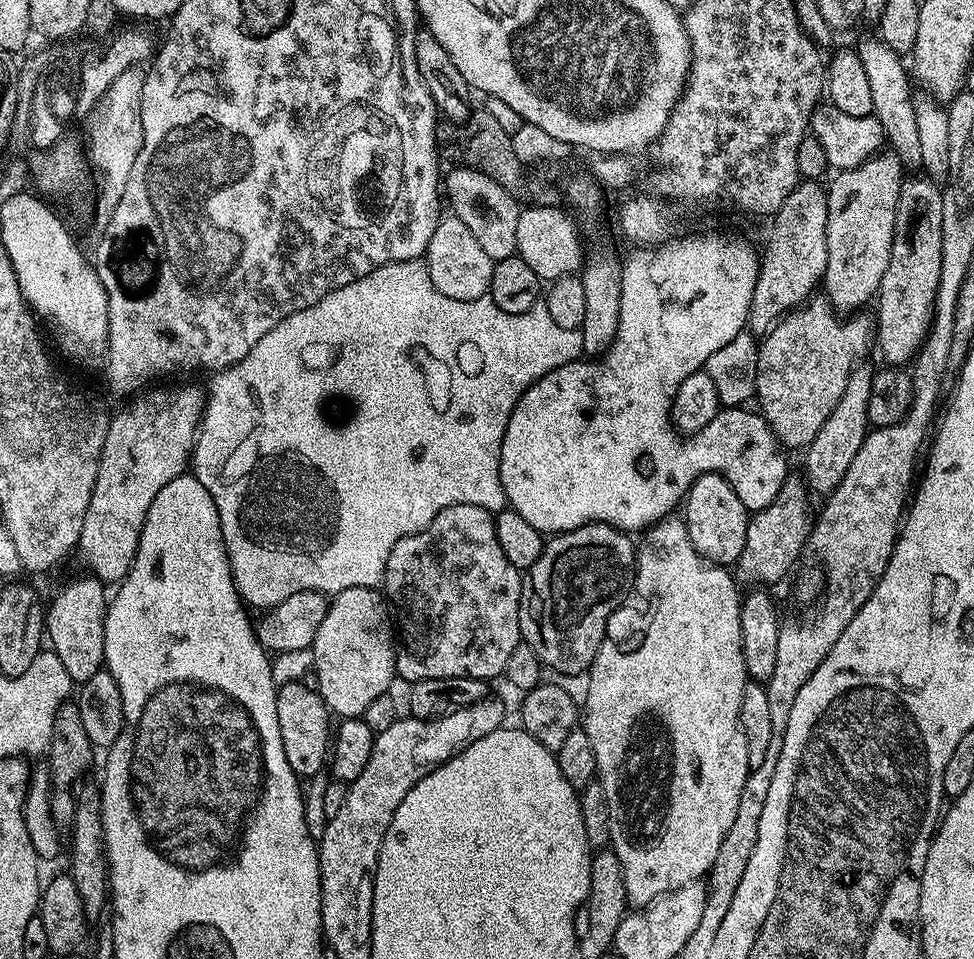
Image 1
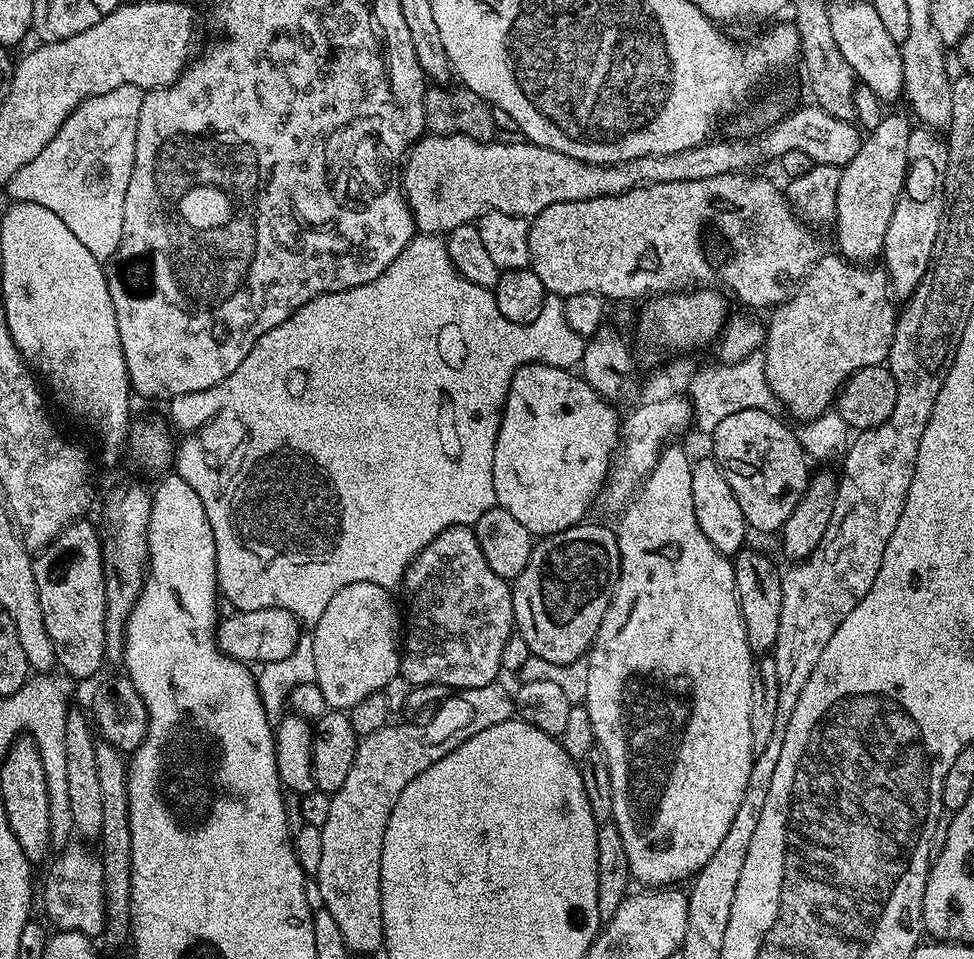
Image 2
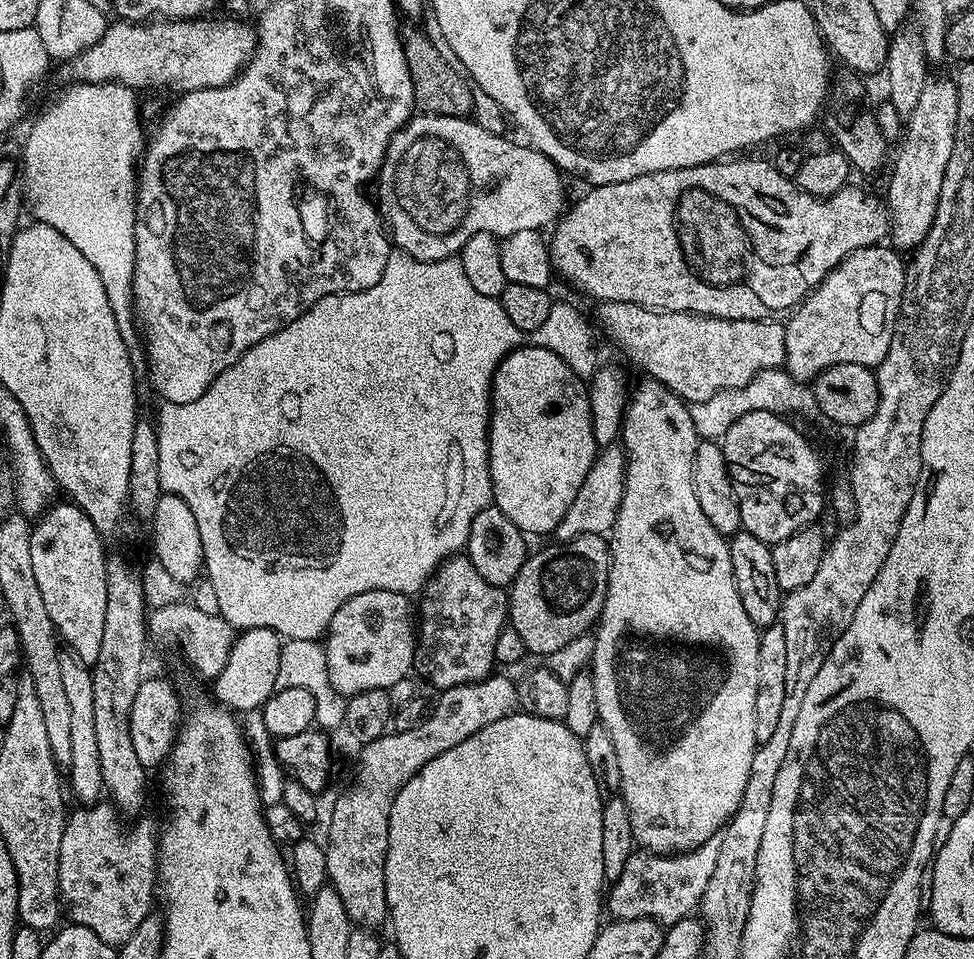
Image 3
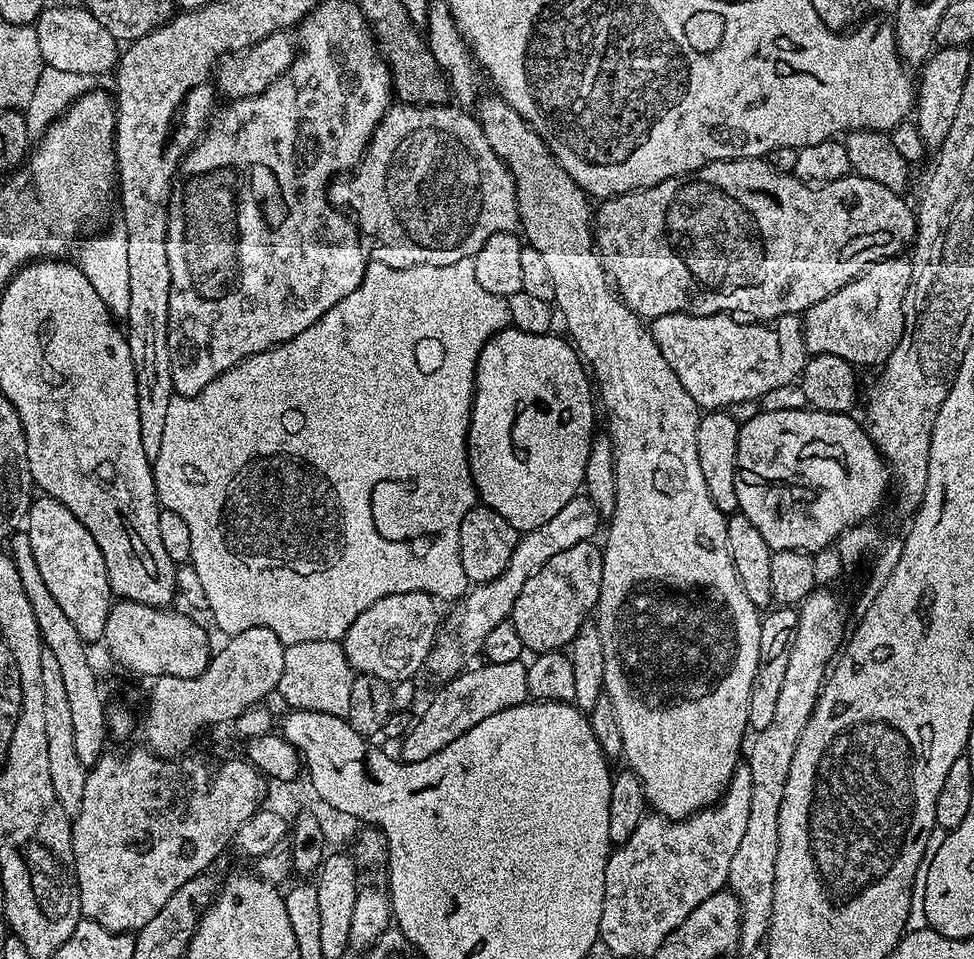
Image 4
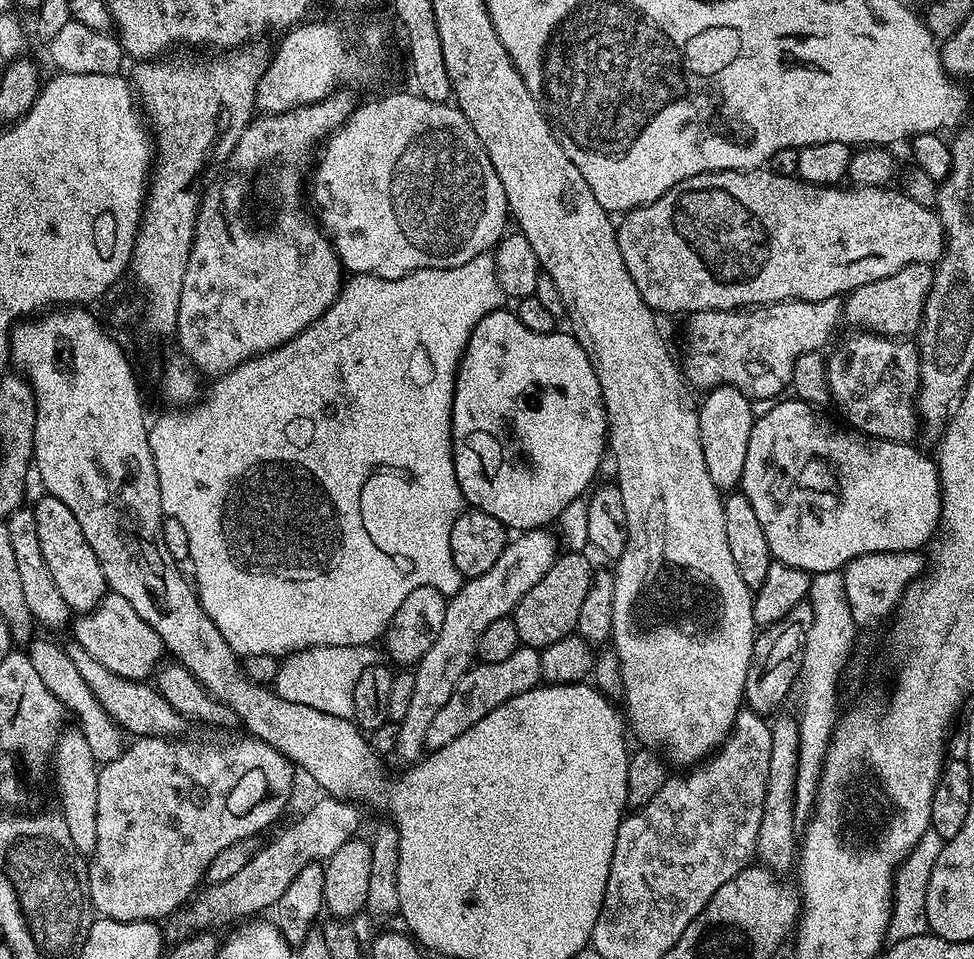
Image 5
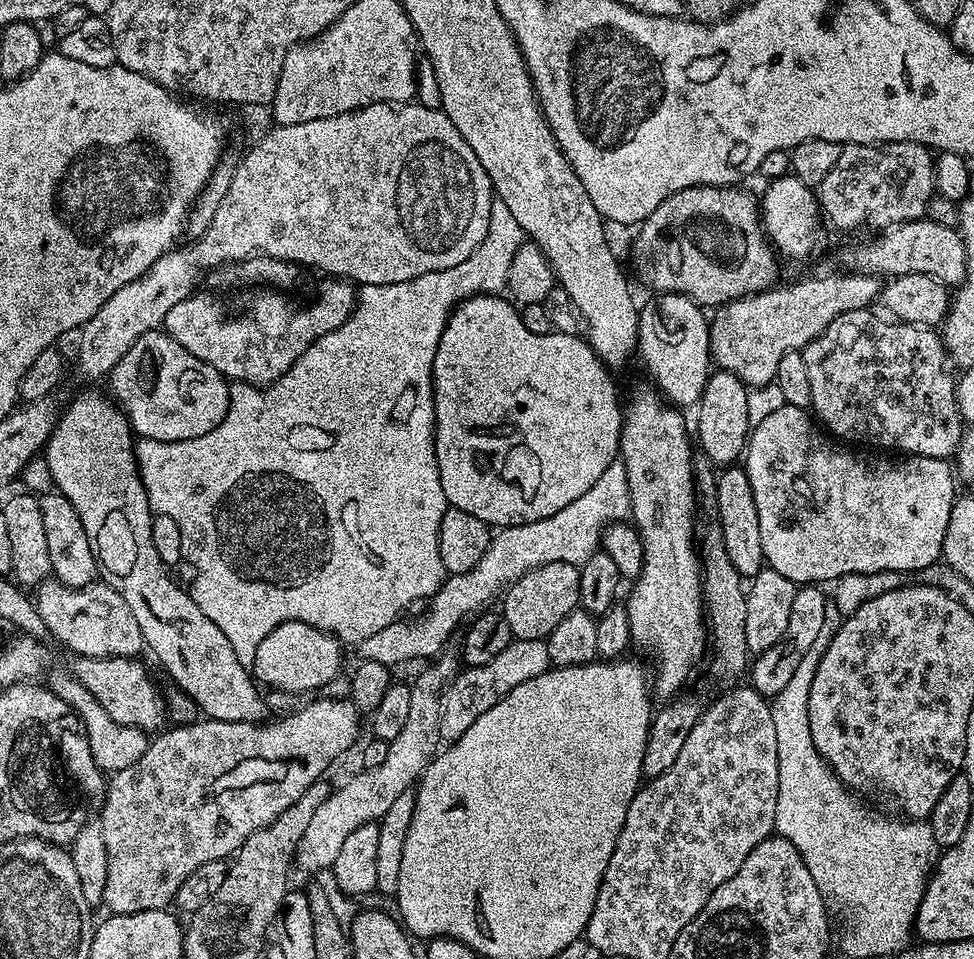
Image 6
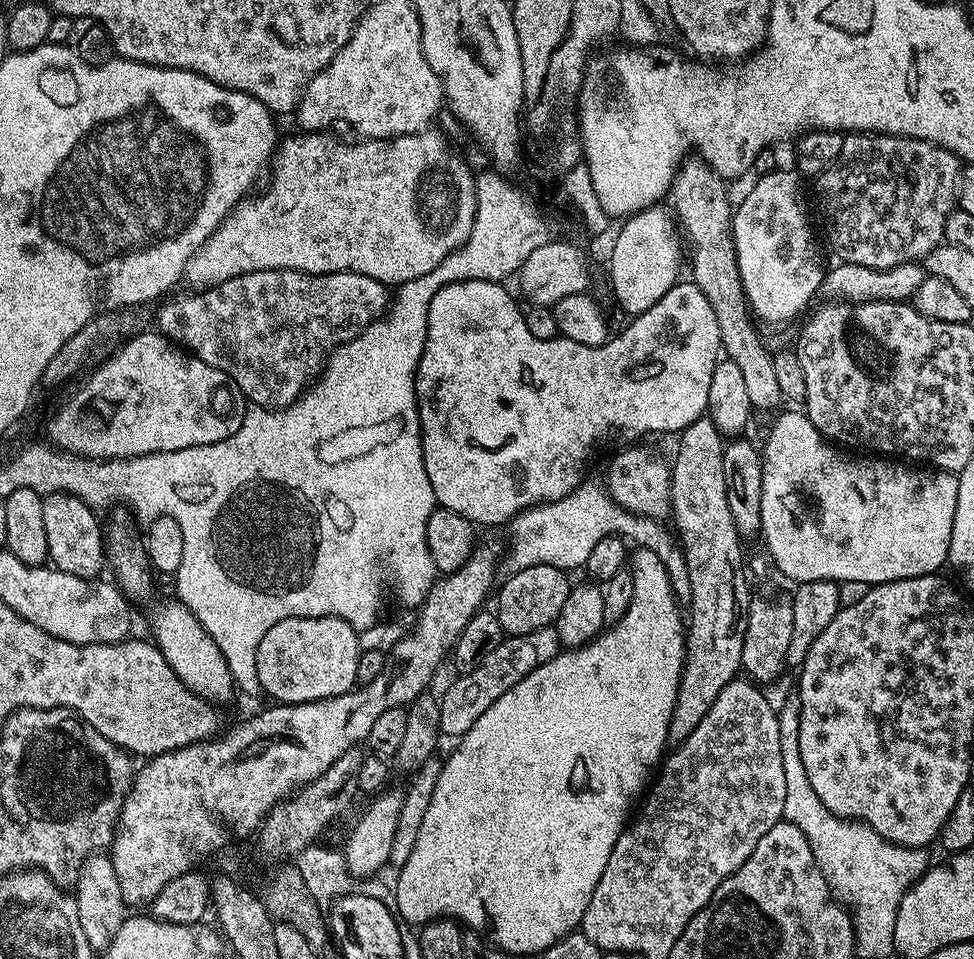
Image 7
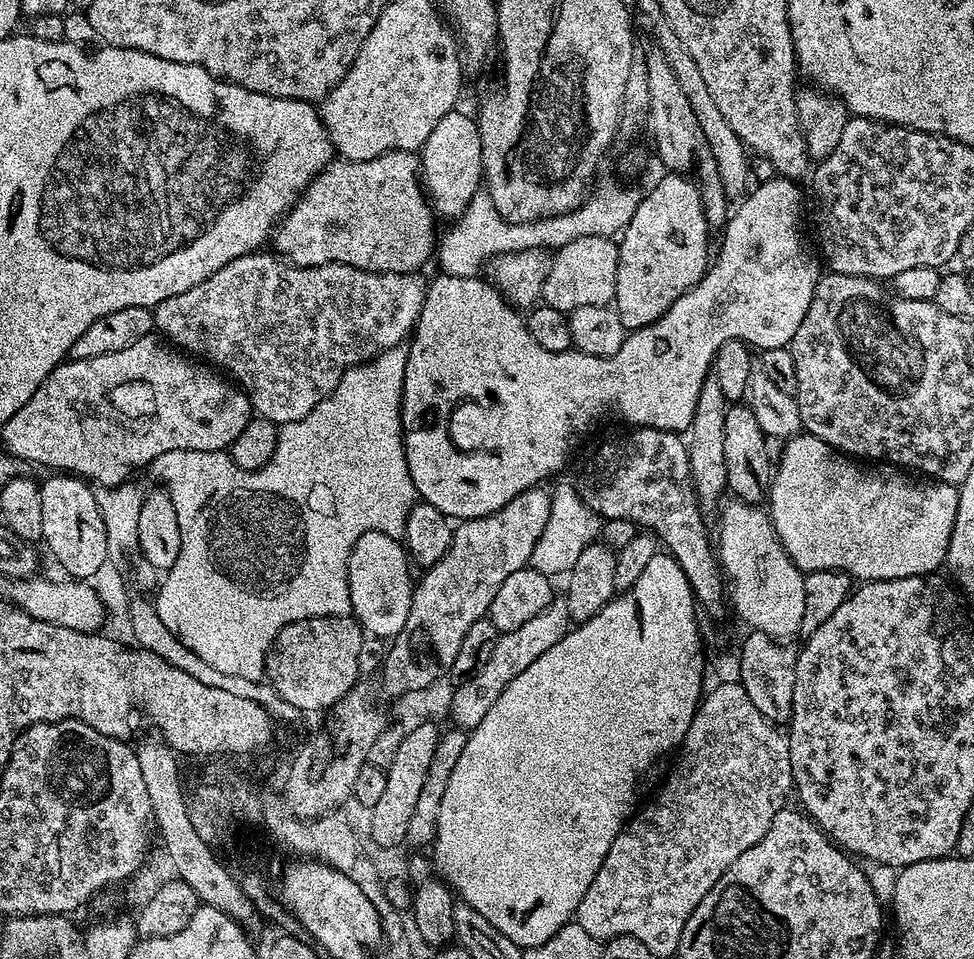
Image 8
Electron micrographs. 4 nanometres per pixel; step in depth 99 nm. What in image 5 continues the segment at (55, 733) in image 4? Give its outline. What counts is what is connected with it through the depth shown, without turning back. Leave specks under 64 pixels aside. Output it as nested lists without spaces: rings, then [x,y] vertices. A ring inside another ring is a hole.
[[[79,726],[65,727],[60,733],[54,753],[56,792],[60,795],[59,811],[70,829],[70,838],[80,855],[91,857],[94,842],[98,842],[98,774],[100,768],[86,737]]]

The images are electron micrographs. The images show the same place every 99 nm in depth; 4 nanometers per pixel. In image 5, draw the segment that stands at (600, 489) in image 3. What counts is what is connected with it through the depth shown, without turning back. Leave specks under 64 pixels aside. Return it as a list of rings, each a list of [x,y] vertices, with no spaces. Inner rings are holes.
[[[531,528],[528,532],[513,535],[502,550],[498,562],[494,562],[494,566],[490,566],[490,570],[486,570],[486,574],[478,574],[465,579],[461,583],[460,589],[447,601],[442,630],[439,631],[438,638],[435,639],[430,650],[427,650],[425,656],[415,665],[414,694],[410,697],[406,718],[399,721],[400,733],[396,752],[402,759],[408,760],[404,762],[415,762],[421,759],[422,753],[425,751],[426,730],[430,730],[430,722],[434,722],[434,714],[438,714],[438,710],[442,710],[442,706],[446,706],[446,702],[450,702],[450,694],[456,688],[456,683],[468,673],[469,668],[473,667],[478,646],[478,634],[482,634],[482,630],[486,630],[486,626],[490,626],[490,622],[498,622],[498,618],[503,616],[512,616],[520,599],[530,590],[534,590],[534,586],[538,586],[538,582],[542,582],[546,570],[550,570],[550,566],[554,566],[558,555],[558,549],[556,549],[558,540],[555,535],[552,537],[550,533],[548,528]]]

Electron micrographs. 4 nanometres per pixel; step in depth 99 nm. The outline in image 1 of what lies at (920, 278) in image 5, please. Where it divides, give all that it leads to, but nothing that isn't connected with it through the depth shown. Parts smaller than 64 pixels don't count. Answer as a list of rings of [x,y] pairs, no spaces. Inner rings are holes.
[[[816,294],[804,301],[803,305],[798,308],[793,308],[791,312],[784,315],[783,318],[777,320],[775,326],[766,333],[766,335],[759,341],[756,350],[756,390],[755,403],[760,403],[758,407],[759,415],[764,417],[766,423],[770,426],[770,430],[776,435],[777,440],[785,449],[800,448],[799,450],[807,449],[810,442],[814,442],[814,438],[818,434],[818,430],[822,430],[822,426],[826,422],[826,418],[830,418],[830,414],[834,410],[834,406],[838,406],[838,398],[842,398],[842,390],[846,390],[846,382],[850,378],[850,374],[861,363],[860,360],[868,352],[868,347],[871,349],[874,344],[874,320],[871,315],[860,316],[862,314],[852,314],[847,318],[841,318],[834,311],[831,304],[823,295]]]

